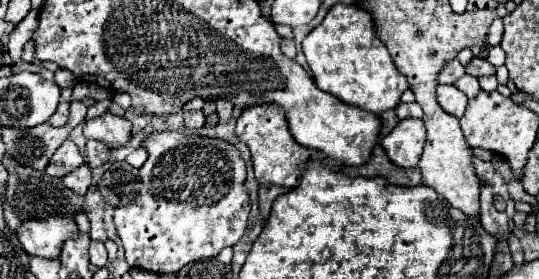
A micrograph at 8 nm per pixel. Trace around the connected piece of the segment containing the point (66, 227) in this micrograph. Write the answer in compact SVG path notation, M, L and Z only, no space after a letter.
M69 217L51 219L29 219L17 227L17 239L21 247L31 257L57 259L61 253L61 243L77 235L77 225Z

